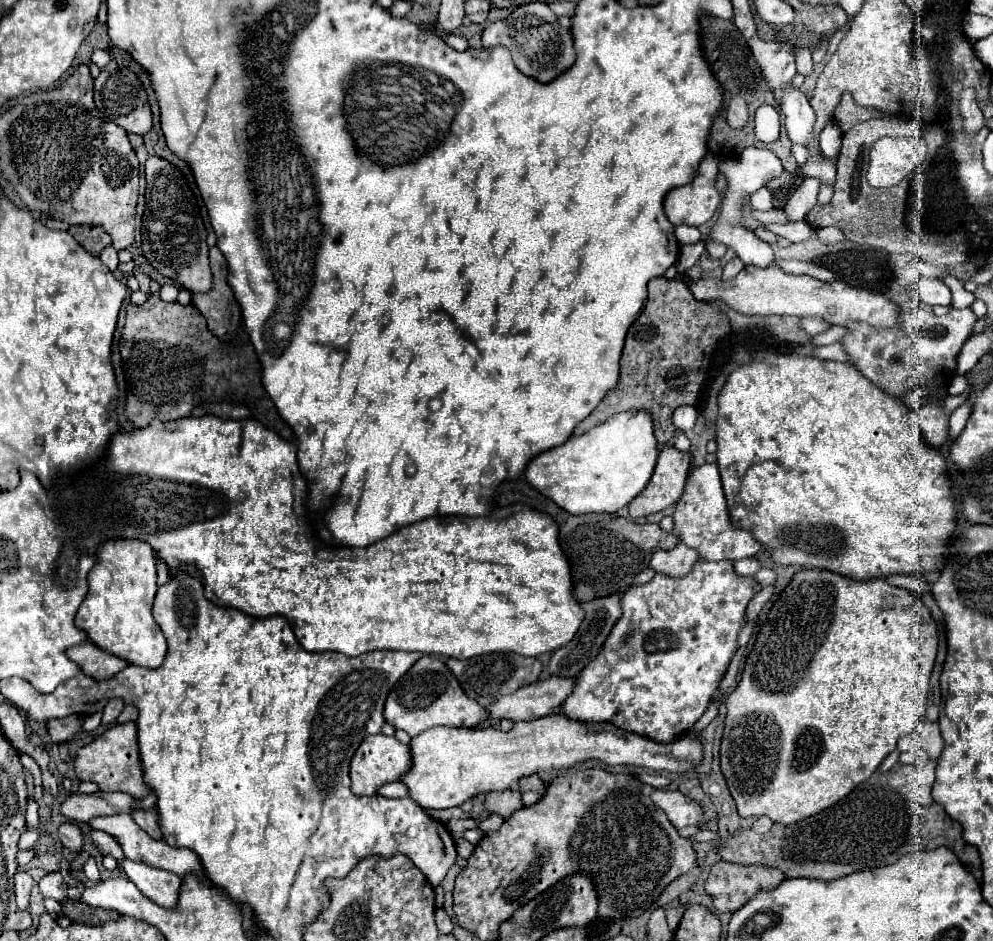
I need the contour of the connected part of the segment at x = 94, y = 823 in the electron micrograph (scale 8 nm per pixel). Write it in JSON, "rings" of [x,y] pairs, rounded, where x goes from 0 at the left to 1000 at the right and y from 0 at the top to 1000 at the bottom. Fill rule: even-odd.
{"rings":[[[114,865],[114,867],[96,867],[90,871],[90,878],[94,882],[104,882],[108,886],[114,886],[114,891],[120,895],[120,899],[124,901],[126,910],[132,912],[132,914],[138,914],[138,916],[144,916],[144,918],[150,918],[150,920],[156,920],[156,922],[164,922],[164,925],[170,925],[174,929],[180,929],[180,931],[186,931],[188,927],[194,927],[194,929],[202,929],[202,918],[200,918],[200,912],[198,908],[194,908],[192,903],[186,903],[186,901],[174,901],[170,899],[168,895],[164,893],[154,893],[146,882],[142,882],[132,867],[128,865]]]}

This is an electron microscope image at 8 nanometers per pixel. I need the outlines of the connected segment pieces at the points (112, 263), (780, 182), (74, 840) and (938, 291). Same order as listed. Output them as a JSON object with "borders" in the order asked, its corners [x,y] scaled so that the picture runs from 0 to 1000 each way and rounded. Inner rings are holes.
{"borders":[[[[108,261],[108,264],[104,264],[104,268],[102,268],[102,276],[104,276],[104,281],[114,289],[114,287],[118,287],[118,283],[120,283],[120,274],[118,274],[118,266],[114,264],[114,261]]],[[[789,181],[787,187],[776,189],[776,191],[770,193],[770,198],[772,198],[776,204],[793,202],[795,206],[799,206],[807,196],[809,196],[809,187],[805,187],[805,185],[801,185],[801,183],[795,183],[795,181]]],[[[65,874],[59,878],[59,893],[63,895],[65,901],[74,903],[74,905],[82,905],[82,897],[84,897],[84,886],[82,882],[72,876],[72,874]]],[[[925,295],[921,300],[921,308],[925,310],[925,317],[934,323],[948,323],[948,325],[958,325],[958,308],[946,298],[936,298],[936,295]]]]}

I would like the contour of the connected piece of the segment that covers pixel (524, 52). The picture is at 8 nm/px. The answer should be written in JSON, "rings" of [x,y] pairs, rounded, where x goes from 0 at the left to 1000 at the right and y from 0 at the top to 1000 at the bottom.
{"rings":[[[537,2],[529,9],[519,11],[509,21],[492,26],[484,43],[488,51],[498,51],[498,49],[511,51],[517,57],[523,77],[547,89],[559,85],[563,79],[573,74],[581,62],[575,34],[563,26],[563,19],[549,2]]]}

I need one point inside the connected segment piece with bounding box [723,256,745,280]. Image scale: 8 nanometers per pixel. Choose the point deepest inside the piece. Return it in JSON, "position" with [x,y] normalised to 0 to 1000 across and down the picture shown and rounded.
{"position":[738,284]}

